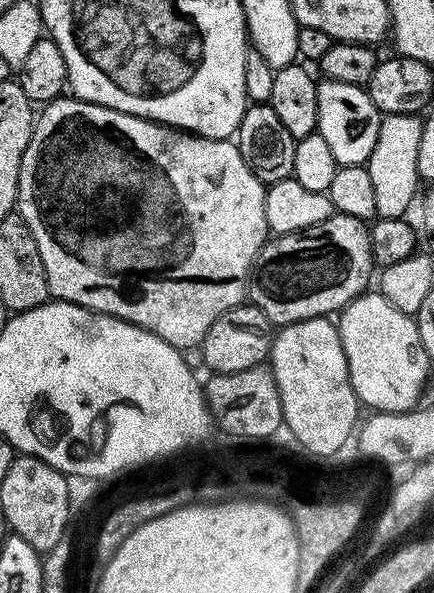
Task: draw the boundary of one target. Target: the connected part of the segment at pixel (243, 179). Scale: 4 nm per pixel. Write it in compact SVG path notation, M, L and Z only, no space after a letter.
M75 96L58 97L53 102L47 103L41 110L44 111L42 111L41 114L39 111L38 117L35 119L32 127L32 135L30 136L30 144L26 144L26 152L22 156L22 164L18 172L16 204L19 214L26 220L30 232L38 244L38 256L42 256L42 268L46 268L49 295L51 295L53 299L62 302L73 302L79 306L84 306L87 310L93 310L99 314L108 314L112 318L120 318L123 322L129 322L132 326L148 330L154 336L166 340L166 344L176 347L179 351L184 351L191 346L200 345L200 343L204 341L206 332L210 332L210 324L214 324L214 320L218 320L218 316L222 316L222 312L239 306L245 301L248 293L248 274L252 271L252 262L258 256L258 252L264 247L264 243L267 242L270 237L268 221L266 220L265 183L260 182L258 176L254 176L254 172L250 172L250 168L242 156L240 147L236 145L235 141L227 138L202 138L199 134L185 132L175 126L165 126L162 122L152 122L149 118L134 116L126 112L118 112L114 108L106 108L98 104L83 102L81 98Z

